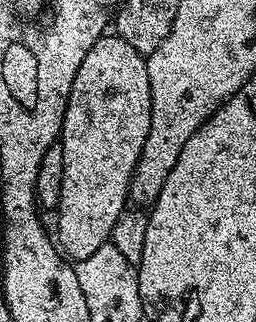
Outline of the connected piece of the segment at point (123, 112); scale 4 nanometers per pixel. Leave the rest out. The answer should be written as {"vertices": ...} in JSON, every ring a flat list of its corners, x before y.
{"vertices":[[106,33,99,37,99,41,95,41,95,45,91,45,91,50,87,53,87,57,83,57,83,65,79,65,79,73,75,73,75,81,71,81,71,97,67,97,65,116,63,117,63,125,59,136,59,142,63,149,63,193,55,212,55,218,57,218,55,239,59,244,60,250,70,260,76,261,89,257,91,253,98,252,100,246,110,242,113,238,115,221,119,221,119,217,127,210,129,186,131,185,133,170,143,153,143,145,147,141,147,133,151,133,151,81,147,77,145,61,146,56,140,55,135,49,131,49,131,45,127,45,127,41,123,41,121,35]]}

